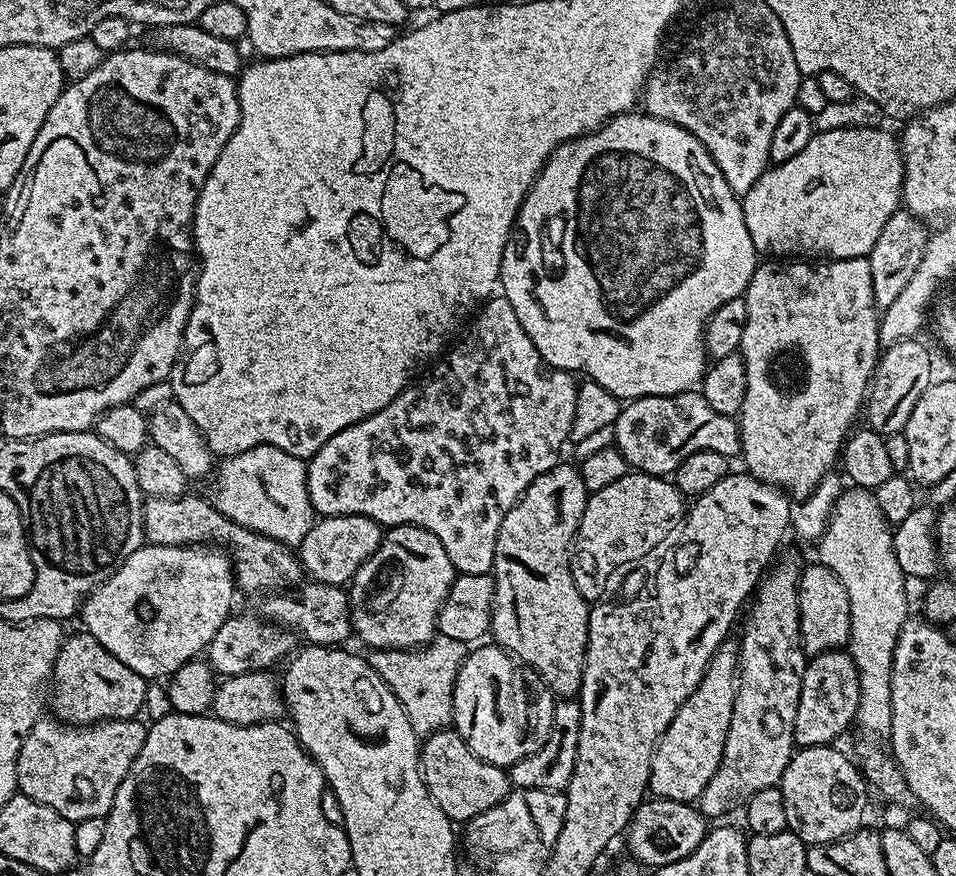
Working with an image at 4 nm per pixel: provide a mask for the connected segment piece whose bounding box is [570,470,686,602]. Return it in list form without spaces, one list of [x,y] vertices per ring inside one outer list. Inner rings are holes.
[[[629,470],[618,482],[591,493],[570,553],[572,577],[584,599],[599,601],[604,580],[611,578],[612,571],[642,559],[660,543],[663,545],[677,531],[685,515],[686,497],[677,490],[675,483],[645,472]]]

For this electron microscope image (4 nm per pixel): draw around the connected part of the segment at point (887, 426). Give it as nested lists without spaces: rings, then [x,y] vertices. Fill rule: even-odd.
[[[923,339],[899,340],[894,346],[883,349],[872,371],[872,378],[866,393],[867,427],[875,430],[879,436],[899,436],[906,422],[910,422],[910,413],[914,410],[922,390],[934,383],[932,376],[932,356],[923,344]]]

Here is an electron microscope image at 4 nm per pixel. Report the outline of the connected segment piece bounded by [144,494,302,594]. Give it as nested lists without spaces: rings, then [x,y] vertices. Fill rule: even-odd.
[[[185,494],[179,496],[177,500],[174,498],[156,498],[154,496],[149,496],[144,501],[144,535],[146,537],[147,543],[149,544],[165,544],[166,546],[182,546],[183,544],[207,544],[209,546],[219,546],[230,553],[230,559],[234,565],[234,579],[236,581],[237,589],[241,593],[243,592],[260,592],[259,594],[271,594],[273,592],[278,592],[286,588],[293,587],[302,580],[302,569],[300,566],[300,557],[297,555],[295,551],[289,545],[283,544],[282,542],[278,542],[274,538],[266,538],[262,534],[258,534],[254,530],[250,530],[246,526],[238,526],[238,522],[234,522],[230,518],[226,518],[223,514],[220,513],[213,506],[211,502],[207,499],[204,500],[200,496],[192,496],[193,494]]]

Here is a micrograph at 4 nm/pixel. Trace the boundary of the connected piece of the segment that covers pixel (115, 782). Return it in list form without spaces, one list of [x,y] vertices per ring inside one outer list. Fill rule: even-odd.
[[[56,718],[51,719],[37,720],[26,742],[22,742],[16,767],[16,787],[19,795],[34,798],[34,802],[42,802],[42,806],[50,806],[50,810],[62,814],[62,818],[73,822],[99,816],[107,817],[114,802],[114,794],[118,794],[118,786],[122,786],[130,766],[134,766],[134,758],[142,754],[142,746],[146,742],[148,733],[146,724],[143,724],[140,718],[133,718],[102,720],[99,724],[73,726]]]

